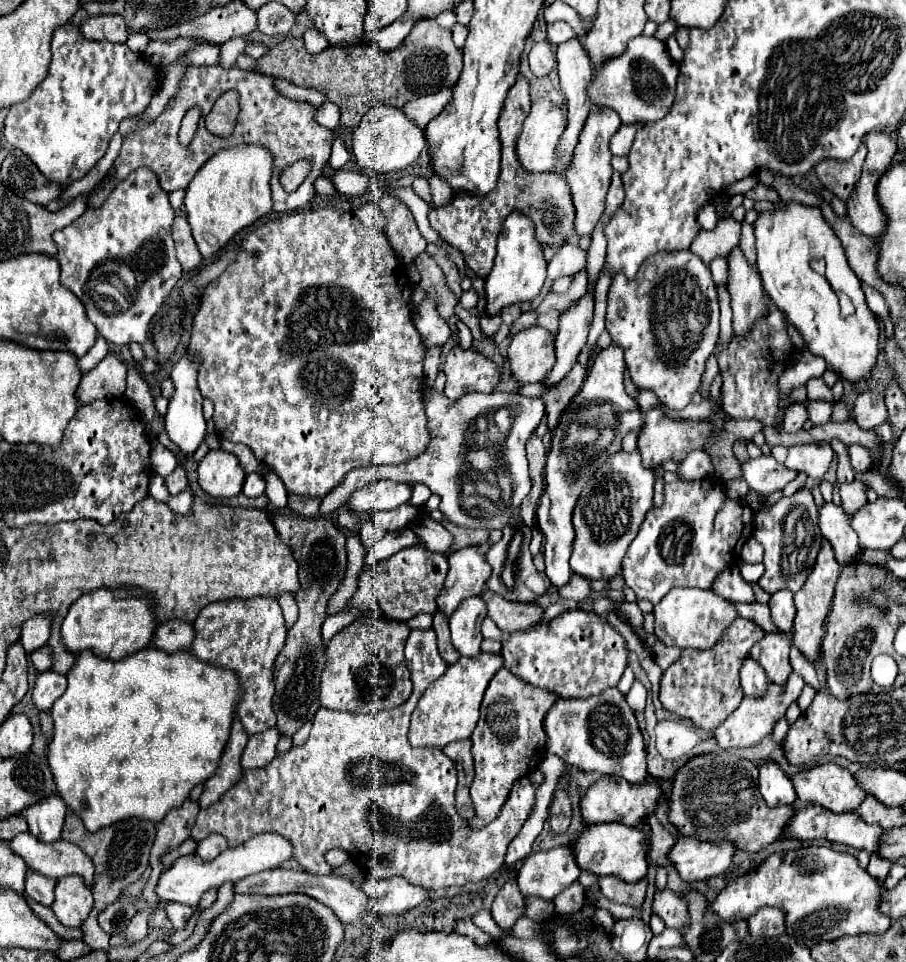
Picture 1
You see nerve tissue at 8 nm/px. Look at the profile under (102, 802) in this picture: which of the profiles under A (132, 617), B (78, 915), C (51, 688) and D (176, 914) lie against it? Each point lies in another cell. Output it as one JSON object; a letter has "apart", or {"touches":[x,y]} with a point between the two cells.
{"A":{"touches":[108,659]},"B":"apart","C":{"touches":[61,694]},"D":"apart"}

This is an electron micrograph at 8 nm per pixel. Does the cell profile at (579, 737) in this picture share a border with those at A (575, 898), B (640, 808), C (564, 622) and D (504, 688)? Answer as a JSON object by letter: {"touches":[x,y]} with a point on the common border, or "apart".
{"A":"apart","B":{"touches":[625,778]},"C":{"touches":[586,697]},"D":{"touches":[542,725]}}

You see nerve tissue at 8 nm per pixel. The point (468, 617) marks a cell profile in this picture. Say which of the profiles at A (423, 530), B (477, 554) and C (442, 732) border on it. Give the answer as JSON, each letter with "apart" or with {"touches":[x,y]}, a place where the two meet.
{"A":"apart","B":{"touches":[464,599]},"C":{"touches":[471,657]}}

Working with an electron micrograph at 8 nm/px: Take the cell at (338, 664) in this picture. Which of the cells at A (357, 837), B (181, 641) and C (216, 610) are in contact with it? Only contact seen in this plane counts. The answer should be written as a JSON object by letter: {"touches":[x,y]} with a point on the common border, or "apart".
{"A":{"touches":[410,678]},"B":"apart","C":"apart"}

